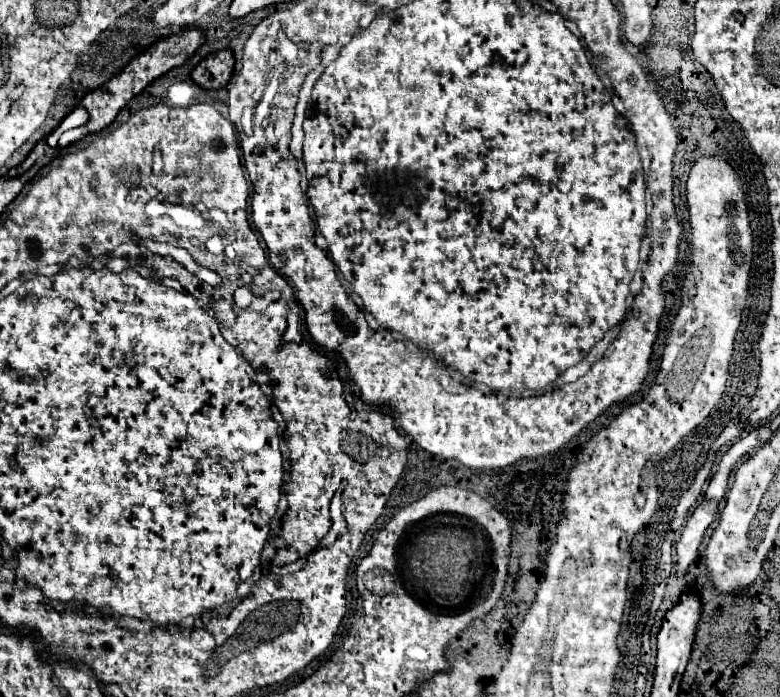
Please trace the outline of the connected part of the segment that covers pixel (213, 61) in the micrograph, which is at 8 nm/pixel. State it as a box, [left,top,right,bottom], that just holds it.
[192,49,234,89]

